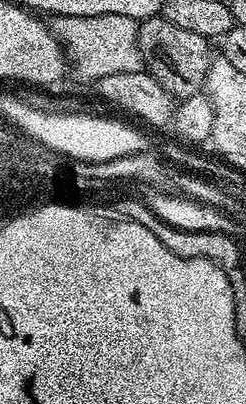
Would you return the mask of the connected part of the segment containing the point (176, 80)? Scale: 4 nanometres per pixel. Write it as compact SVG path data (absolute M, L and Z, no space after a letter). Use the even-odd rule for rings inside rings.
M154 17L140 20L137 45L141 48L143 63L149 75L155 77L155 81L163 85L163 89L167 89L167 93L171 93L174 100L186 99L204 88L211 62L210 40L199 37L199 33L179 29L179 25L171 25L171 21L164 17Z

